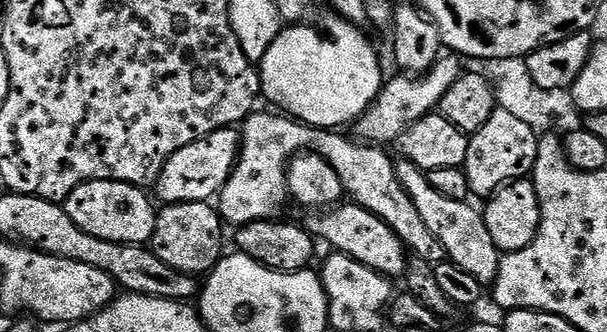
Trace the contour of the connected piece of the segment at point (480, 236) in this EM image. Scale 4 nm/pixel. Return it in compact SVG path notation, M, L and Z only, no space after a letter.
M398 159L396 161L397 177L407 190L411 202L415 202L415 210L419 210L419 218L431 230L431 234L437 236L437 241L443 246L445 255L450 264L466 271L483 286L492 286L499 274L499 262L502 252L495 246L491 238L491 230L487 230L487 222L480 211L472 208L472 203L456 200L455 198L443 198L439 190L431 186L428 175L416 168L411 162Z

